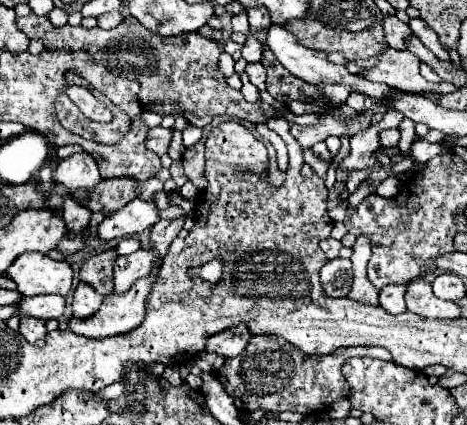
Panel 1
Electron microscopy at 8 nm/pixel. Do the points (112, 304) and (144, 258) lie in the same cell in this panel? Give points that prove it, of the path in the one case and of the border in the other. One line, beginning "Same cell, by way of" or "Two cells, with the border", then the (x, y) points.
Two cells, with the border (114, 294), (121, 294), (127, 292), (138, 280), (149, 277), (149, 275), (151, 275), (152, 273), (152, 270), (155, 270), (155, 265), (159, 264)

